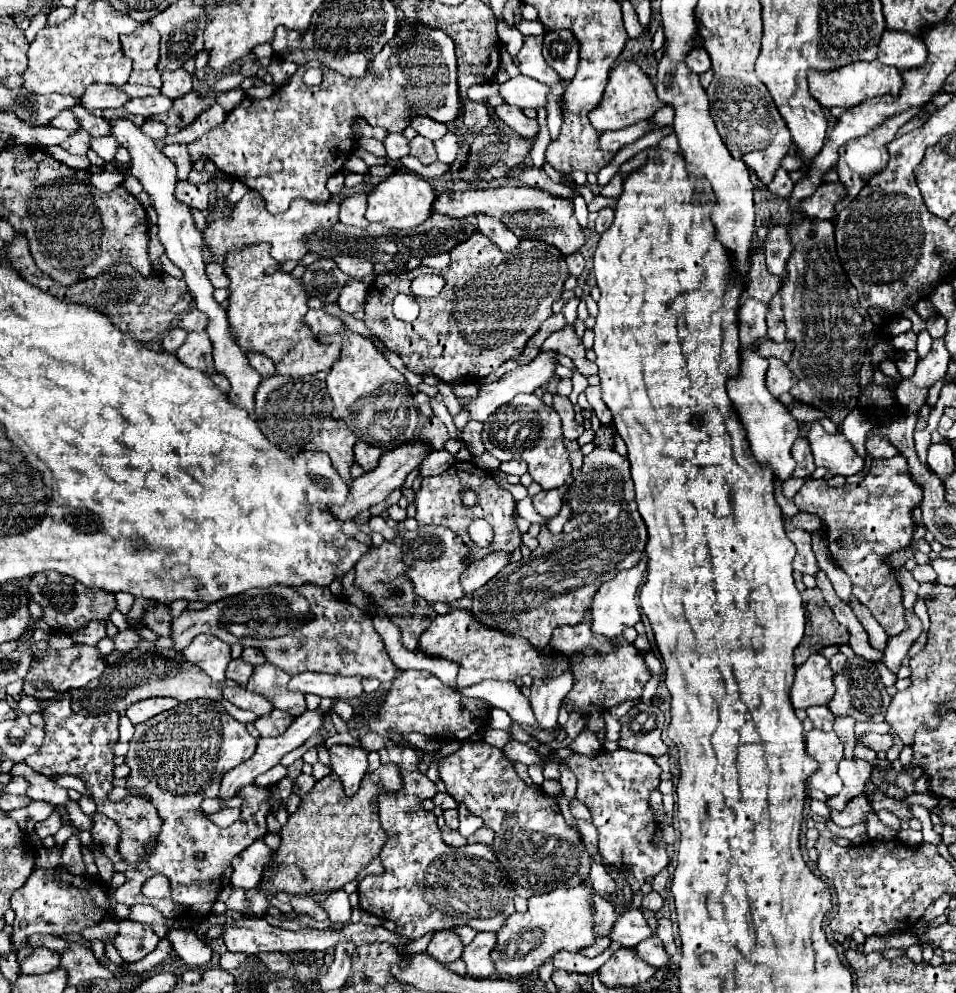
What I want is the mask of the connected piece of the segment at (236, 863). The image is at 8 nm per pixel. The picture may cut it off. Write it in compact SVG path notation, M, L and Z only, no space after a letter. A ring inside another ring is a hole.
M256 838L242 854L232 860L232 888L256 888L262 878L264 864L270 862L270 858L272 850L264 844L262 838Z

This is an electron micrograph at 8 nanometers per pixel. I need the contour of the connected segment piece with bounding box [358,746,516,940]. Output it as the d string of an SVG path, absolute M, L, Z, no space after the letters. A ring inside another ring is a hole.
M384 746L376 752L380 754L382 764L396 762L402 774L402 788L398 792L388 792L388 790L378 792L378 814L380 814L382 830L386 834L386 844L382 846L384 874L380 876L368 874L366 878L360 880L358 886L360 906L368 914L396 922L398 934L410 940L416 940L428 932L438 932L456 926L470 926L478 932L498 932L508 920L508 916L514 914L512 900L516 894L494 850L488 844L466 844L462 848L452 848L444 844L444 840L440 838L440 830L436 826L436 816L421 807L422 802L432 799L438 790L434 782L430 782L426 776L418 772L418 752L412 748L398 748L398 746Z

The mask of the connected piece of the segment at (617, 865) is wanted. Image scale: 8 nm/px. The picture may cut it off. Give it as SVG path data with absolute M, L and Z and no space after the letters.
M602 750L596 756L584 756L584 754L572 754L562 760L566 764L576 780L578 780L578 792L576 798L590 810L594 826L598 830L598 848L604 858L604 866L612 874L612 878L618 884L618 894L614 896L614 906L624 906L622 888L628 884L634 892L640 890L640 886L646 882L646 878L652 878L660 874L668 866L668 854L666 848L656 848L652 844L652 836L656 832L654 814L648 804L650 792L659 786L660 766L655 759L648 754L630 752L630 750L614 750L606 752Z

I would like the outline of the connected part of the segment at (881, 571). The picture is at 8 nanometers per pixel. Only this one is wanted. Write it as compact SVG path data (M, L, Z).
M898 454L892 460L876 460L860 484L846 484L842 488L830 488L824 480L806 480L794 496L794 502L800 510L810 514L816 514L816 506L822 508L818 516L826 524L830 554L850 576L852 594L870 608L888 636L904 632L902 588L886 558L896 548L910 546L914 534L912 510L922 502L922 486L912 480L906 458Z

